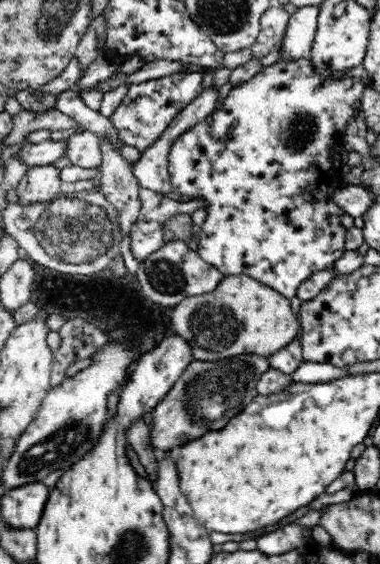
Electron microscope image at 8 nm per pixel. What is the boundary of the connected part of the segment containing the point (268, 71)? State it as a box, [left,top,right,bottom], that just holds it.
[168,57,364,300]

